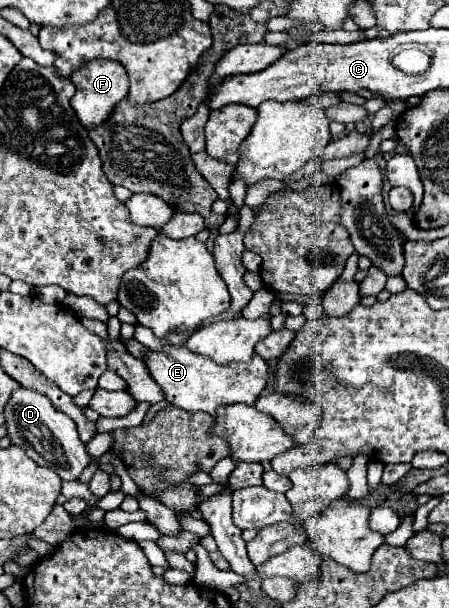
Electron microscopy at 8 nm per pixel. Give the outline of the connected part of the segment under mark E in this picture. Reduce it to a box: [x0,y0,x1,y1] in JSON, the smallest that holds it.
[144,345,268,417]

